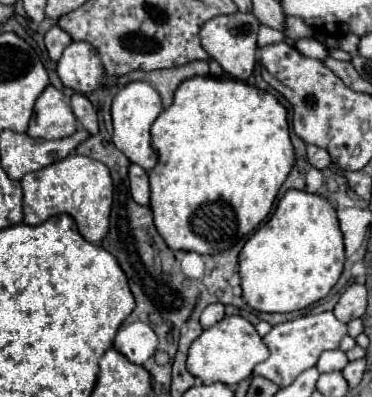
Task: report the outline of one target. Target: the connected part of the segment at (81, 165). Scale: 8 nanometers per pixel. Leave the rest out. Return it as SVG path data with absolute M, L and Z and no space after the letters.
M72 153L66 159L52 163L40 171L26 173L22 179L24 191L24 223L40 225L54 213L68 213L82 237L90 243L100 243L108 233L108 217L112 207L112 179L108 167L90 157Z

